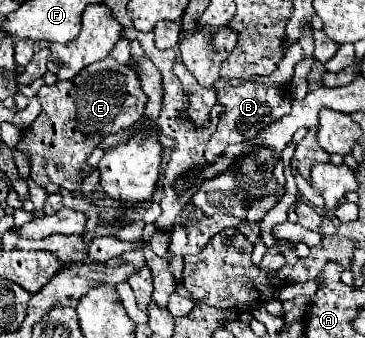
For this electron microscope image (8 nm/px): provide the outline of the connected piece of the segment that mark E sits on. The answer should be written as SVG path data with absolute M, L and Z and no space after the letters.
M114 57L84 67L84 71L70 81L42 85L38 97L42 101L42 113L30 125L26 139L18 141L16 149L30 155L30 177L36 185L46 187L48 183L56 183L68 191L78 191L84 177L94 171L88 165L88 155L102 139L132 127L144 115L148 101L140 89L136 71Z

